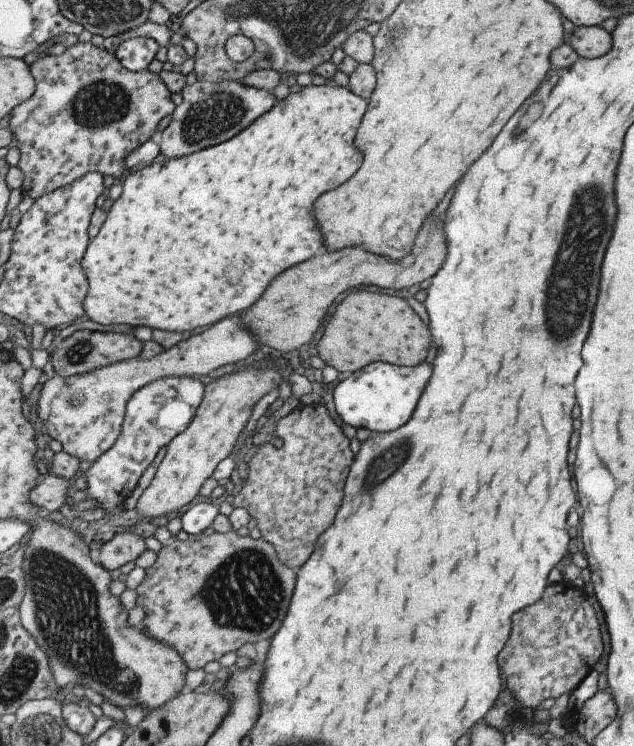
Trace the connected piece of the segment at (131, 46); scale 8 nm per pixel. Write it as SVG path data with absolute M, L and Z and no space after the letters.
M136 37L122 41L115 51L120 64L129 71L143 71L158 52L158 42L149 37Z

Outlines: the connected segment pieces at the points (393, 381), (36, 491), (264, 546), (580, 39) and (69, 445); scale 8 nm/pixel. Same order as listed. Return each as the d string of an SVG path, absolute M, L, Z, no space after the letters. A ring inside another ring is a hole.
M372 362L339 382L334 390L336 412L344 423L354 428L367 428L374 433L396 430L408 422L424 386L432 376L432 364L422 362L412 368Z
M44 473L38 484L30 491L29 497L45 512L54 512L64 503L71 503L71 495L68 494L68 491L73 488L71 481L66 481L52 473Z
M232 530L227 533L213 533L212 535L205 536L202 539L192 539L187 541L179 541L178 539L171 540L167 545L164 545L157 553L157 559L149 568L145 568L145 579L135 588L136 591L136 604L135 606L143 606L145 616L140 624L142 630L148 636L154 636L156 641L160 641L166 645L174 647L174 650L181 656L182 662L189 668L189 671L196 669L203 669L208 662L219 660L226 652L234 652L246 642L260 642L260 640L268 641L272 638L278 628L282 626L282 620L288 612L288 604L290 604L290 596L294 590L294 582L296 582L296 572L286 568L280 559L277 557L277 550L273 544L266 542L260 538L257 540L251 537L241 537Z
M582 26L582 28L574 28L572 46L578 52L578 56L598 58L610 50L612 38L606 30L598 28L598 26Z
M226 318L222 322L213 324L212 328L201 334L191 336L189 339L181 340L170 349L164 349L160 354L149 359L140 356L120 361L83 375L51 377L40 385L40 397L38 401L38 412L41 422L48 426L51 438L62 443L63 450L81 461L93 462L102 456L121 435L121 426L124 422L125 408L130 397L143 386L158 379L166 377L200 377L208 374L224 364L234 364L244 360L252 354L258 346L257 340L245 328L238 318ZM60 400L66 400L70 406L76 406L74 424L70 422L70 432L62 432L62 426L50 424L52 408Z

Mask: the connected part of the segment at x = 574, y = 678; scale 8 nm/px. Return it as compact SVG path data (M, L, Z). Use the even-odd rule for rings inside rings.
M566 582L548 584L544 598L512 616L512 634L498 654L507 687L523 708L532 711L548 698L572 692L602 654L598 620L584 592ZM592 638L592 642L590 642ZM508 672L514 672L508 680Z

